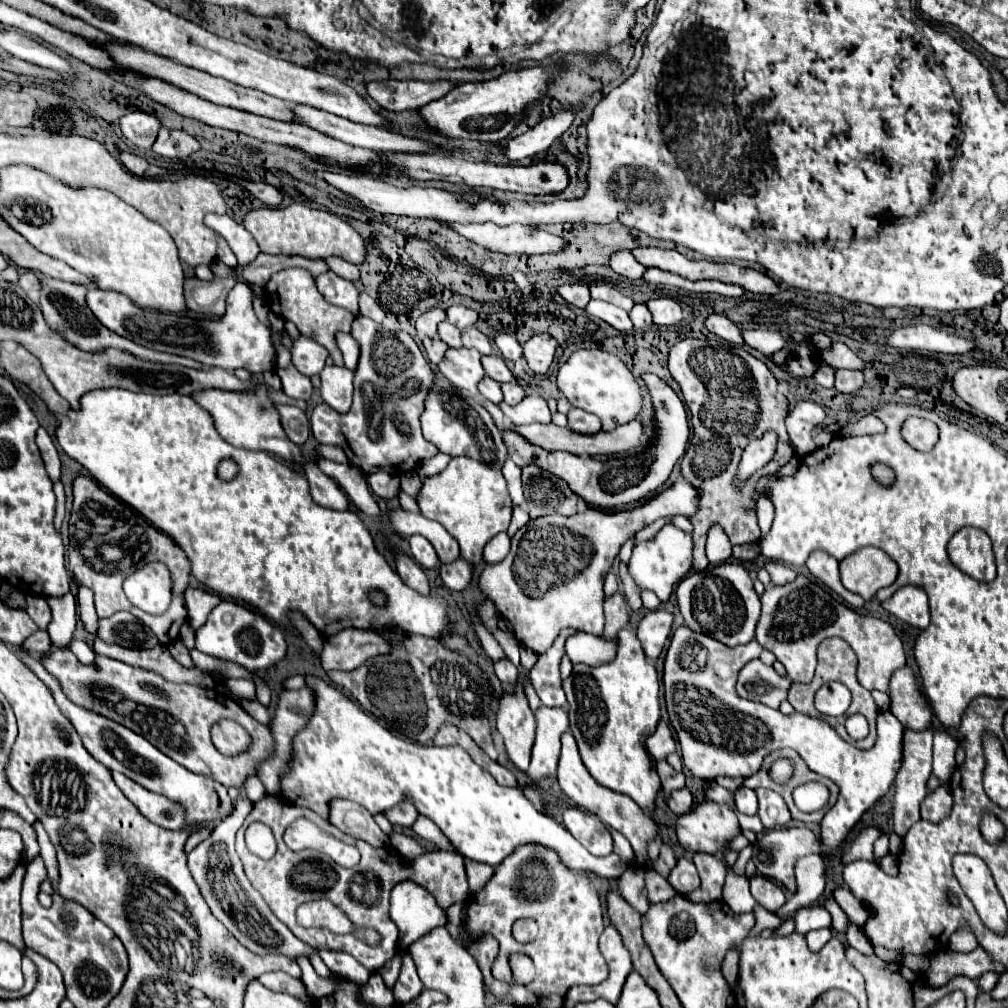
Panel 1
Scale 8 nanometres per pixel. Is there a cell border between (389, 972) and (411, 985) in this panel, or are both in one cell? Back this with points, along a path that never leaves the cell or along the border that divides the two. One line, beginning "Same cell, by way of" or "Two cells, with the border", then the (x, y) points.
Two cells, with the border (392, 990), (395, 986), (395, 983), (397, 982), (401, 968), (401, 958), (399, 954)

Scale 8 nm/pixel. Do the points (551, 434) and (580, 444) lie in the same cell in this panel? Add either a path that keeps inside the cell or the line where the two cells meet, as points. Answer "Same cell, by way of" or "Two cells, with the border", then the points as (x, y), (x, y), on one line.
Same cell, by way of (565, 440)

